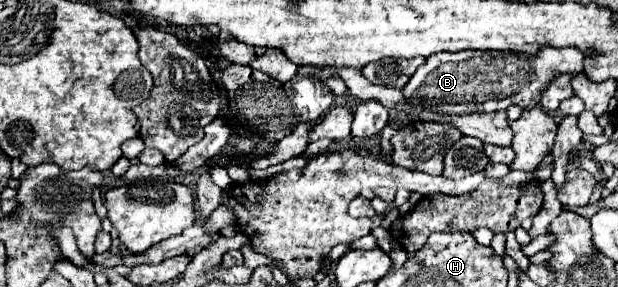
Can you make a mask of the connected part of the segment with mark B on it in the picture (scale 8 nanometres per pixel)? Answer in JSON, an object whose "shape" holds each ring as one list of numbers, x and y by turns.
{"shape":[[543,48,537,56,521,56,513,52,437,52,427,58,423,66,417,68,415,76,405,84,403,92,413,104,425,108,435,108,445,114,473,114,473,112,497,112,509,106,519,106,521,110,535,108,541,98,541,90,559,74,583,72,585,52,579,48]]}

